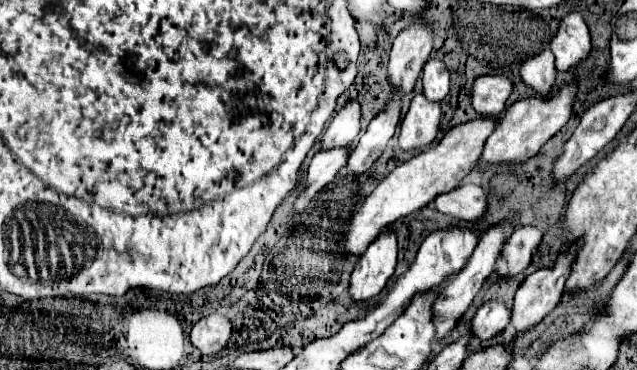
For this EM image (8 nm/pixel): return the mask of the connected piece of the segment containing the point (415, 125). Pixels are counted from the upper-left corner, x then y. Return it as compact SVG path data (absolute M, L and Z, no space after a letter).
M416 93L400 129L400 147L404 151L424 149L438 133L440 103L428 101L424 93Z

